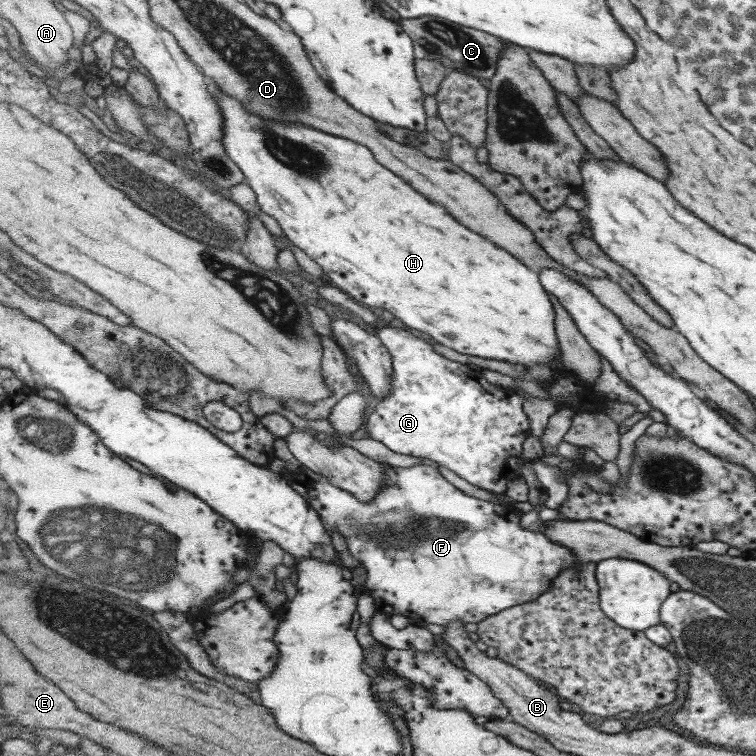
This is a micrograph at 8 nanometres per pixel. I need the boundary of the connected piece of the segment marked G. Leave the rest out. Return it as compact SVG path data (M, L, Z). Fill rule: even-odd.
M382 328L378 332L378 336L381 338L381 341L384 342L385 347L389 348L389 353L392 354L393 372L395 372L392 383L395 388L393 388L393 396L387 396L383 402L376 402L372 406L372 410L369 412L366 420L367 432L369 432L370 438L378 440L387 446L387 448L399 454L406 454L419 459L429 459L449 469L449 471L457 474L467 482L479 488L483 488L483 490L490 491L491 493L504 493L505 490L507 490L507 486L509 486L509 482L512 482L515 478L521 478L521 468L523 468L523 466L525 468L529 467L535 472L534 474L541 484L542 492L546 492L548 495L546 503L544 504L547 508L552 508L553 510L558 509L568 499L570 485L561 479L561 470L559 470L558 466L549 466L549 464L545 464L545 462L541 462L539 459L527 460L527 458L523 456L523 442L532 435L532 421L529 415L524 411L524 405L525 402L527 402L525 401L525 397L519 396L519 393L511 389L505 389L499 385L491 384L492 382L489 382L481 373L471 370L467 364L450 360L443 354L436 352L436 349L433 348L429 342L417 338L415 334L411 334L411 332L407 332L407 330L401 330L401 328Z

